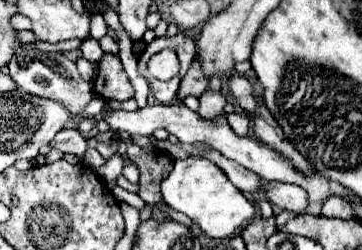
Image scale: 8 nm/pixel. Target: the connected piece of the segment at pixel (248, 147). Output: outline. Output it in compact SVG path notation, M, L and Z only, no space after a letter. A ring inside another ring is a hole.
M147 105L145 109L139 109L139 111L109 111L109 113L103 113L105 115L105 121L111 125L111 131L117 131L117 133L127 133L127 135L153 135L155 129L163 127L167 129L171 135L175 135L181 143L207 143L209 147L221 151L227 159L243 165L245 169L257 173L263 181L283 181L283 183L295 183L299 187L303 187L307 191L307 209L305 213L309 215L319 215L321 213L321 207L323 207L323 201L331 195L331 189L329 189L329 179L321 173L313 173L313 175L303 175L289 159L285 159L279 151L271 149L269 145L263 145L263 143L257 143L249 137L239 137L233 133L233 129L229 127L227 119L225 117L215 117L215 119L209 119L209 121L203 121L199 119L199 115L191 109L187 109L185 105Z

